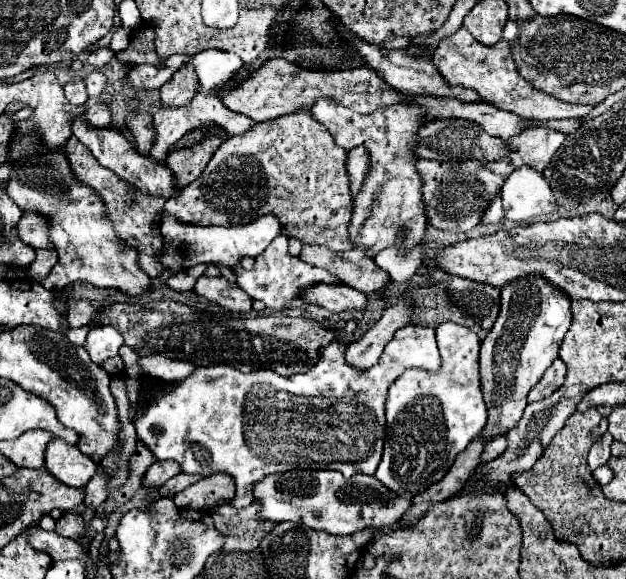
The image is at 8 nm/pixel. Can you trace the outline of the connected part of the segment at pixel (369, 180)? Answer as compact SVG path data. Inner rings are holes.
M317 99L317 105L311 107L311 115L315 121L323 123L327 131L333 135L335 143L345 151L363 145L371 155L369 175L365 175L365 183L353 203L353 219L349 225L351 241L359 247L373 247L375 253L395 243L399 229L409 229L405 247L413 247L419 243L427 229L427 213L423 205L423 183L421 175L415 167L417 155L413 155L413 139L417 139L417 127L427 123L425 109L417 107L417 103L399 103L389 107L379 107L369 115L361 115L351 111L345 105L335 103L335 99Z

